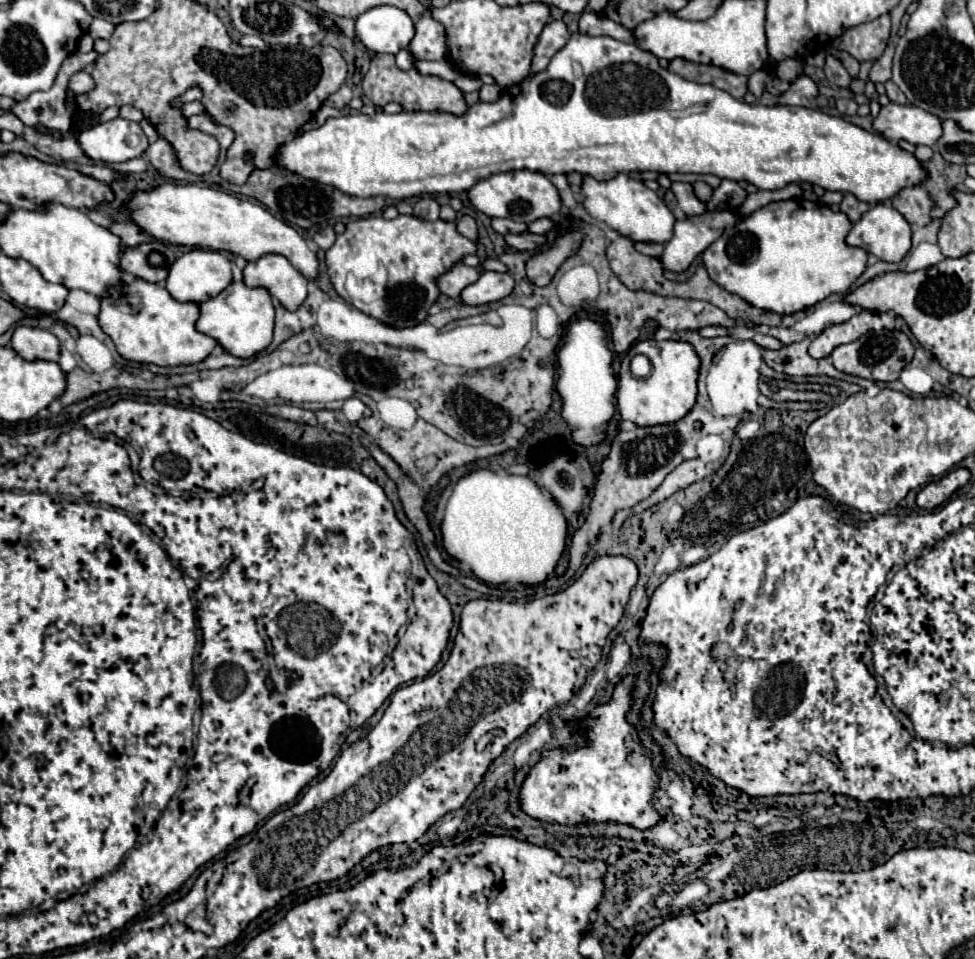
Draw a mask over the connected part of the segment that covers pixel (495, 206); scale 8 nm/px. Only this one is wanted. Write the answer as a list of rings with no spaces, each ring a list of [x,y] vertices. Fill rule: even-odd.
[[[514,170],[514,172],[500,172],[492,174],[486,180],[480,180],[468,190],[470,202],[492,218],[510,218],[516,222],[534,222],[544,216],[552,216],[560,212],[560,196],[556,186],[540,172],[530,170]]]

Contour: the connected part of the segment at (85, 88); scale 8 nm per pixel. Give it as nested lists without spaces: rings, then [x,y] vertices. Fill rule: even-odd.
[[[76,72],[72,78],[70,78],[70,90],[74,92],[74,94],[86,94],[86,92],[90,92],[94,88],[94,80],[92,80],[92,76],[88,74],[88,72]]]

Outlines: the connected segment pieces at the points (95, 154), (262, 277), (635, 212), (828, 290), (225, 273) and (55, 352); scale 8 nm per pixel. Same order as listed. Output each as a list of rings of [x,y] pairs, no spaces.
[[[114,118],[96,124],[78,136],[80,148],[94,162],[126,162],[138,158],[146,150],[146,136],[136,122]]]
[[[266,254],[248,262],[244,268],[244,284],[250,288],[266,288],[270,296],[278,298],[290,312],[294,312],[308,296],[308,278],[304,278],[284,256],[278,254]]]
[[[618,174],[610,180],[596,180],[592,176],[584,176],[580,194],[584,198],[582,204],[584,204],[586,212],[594,220],[608,224],[612,230],[616,230],[618,234],[622,234],[630,240],[664,244],[672,236],[672,228],[674,228],[674,220],[676,220],[674,214],[656,196],[656,192],[646,188],[642,182],[630,178],[628,174]]]
[[[804,198],[770,202],[746,216],[734,228],[724,230],[722,236],[704,250],[704,266],[716,284],[730,288],[730,292],[746,298],[750,304],[776,314],[794,314],[830,294],[848,292],[856,278],[866,270],[870,254],[846,242],[850,228],[852,222],[844,212],[834,212],[818,202],[808,202]]]
[[[190,250],[182,254],[170,268],[170,274],[166,278],[166,290],[176,298],[178,302],[206,302],[214,296],[218,296],[228,284],[232,282],[232,264],[226,260],[220,252],[214,250]]]
[[[18,326],[12,334],[12,348],[24,360],[58,360],[60,342],[54,334],[42,328]]]

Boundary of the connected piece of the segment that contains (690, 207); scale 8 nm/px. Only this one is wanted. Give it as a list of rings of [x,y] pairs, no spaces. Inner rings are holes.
[[[674,182],[672,184],[672,192],[676,194],[678,206],[680,206],[680,210],[686,216],[696,216],[696,214],[702,214],[706,210],[706,204],[696,198],[692,184],[688,182]]]

